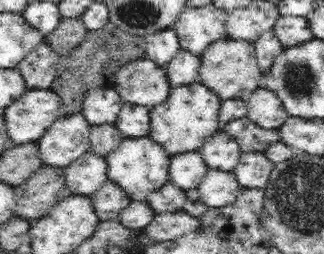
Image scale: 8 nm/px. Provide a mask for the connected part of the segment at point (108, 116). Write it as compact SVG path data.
M99 85L87 92L81 112L91 126L114 124L124 102L115 87Z

